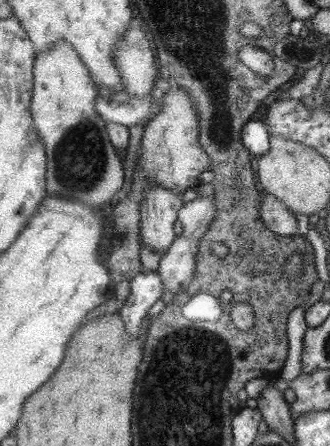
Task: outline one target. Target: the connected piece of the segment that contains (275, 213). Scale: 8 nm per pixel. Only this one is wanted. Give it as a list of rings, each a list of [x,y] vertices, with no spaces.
[[[265,193],[262,196],[259,215],[262,223],[278,236],[296,236],[297,221],[293,213],[274,195]]]

